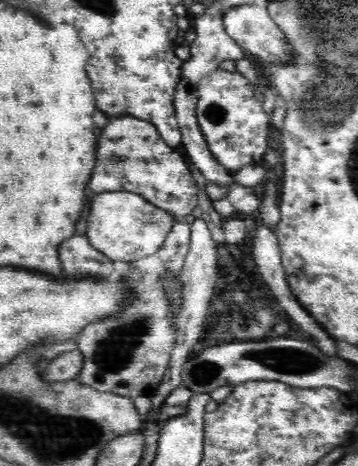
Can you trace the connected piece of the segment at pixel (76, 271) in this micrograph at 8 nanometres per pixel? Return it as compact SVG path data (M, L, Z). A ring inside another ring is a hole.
M86 235L74 236L70 242L62 242L60 262L64 276L94 274L94 277L104 277L110 281L120 280L120 276L132 266L124 261L113 261L96 250Z

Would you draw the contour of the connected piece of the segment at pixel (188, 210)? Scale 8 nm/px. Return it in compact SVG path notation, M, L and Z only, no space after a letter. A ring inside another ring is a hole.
M130 115L109 117L106 126L98 131L97 144L96 166L94 174L90 177L90 192L131 192L142 195L150 204L167 210L167 214L172 214L177 219L186 218L186 214L192 215L192 211L198 206L196 181L183 157L178 154L175 147L166 144L150 121Z

